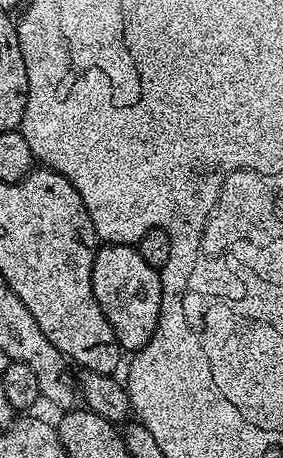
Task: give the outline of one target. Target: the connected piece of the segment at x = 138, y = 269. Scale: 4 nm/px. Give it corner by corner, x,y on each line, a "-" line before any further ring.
107,242
96,251
93,262
93,294
97,298
97,306
101,306
101,314
109,318
109,326
113,326
113,334
117,334
117,342
124,353
134,354
139,352
149,338
157,330
157,322
161,314
161,302
163,301
163,278
160,269
149,266
145,258
141,258
138,247
127,244
115,244

